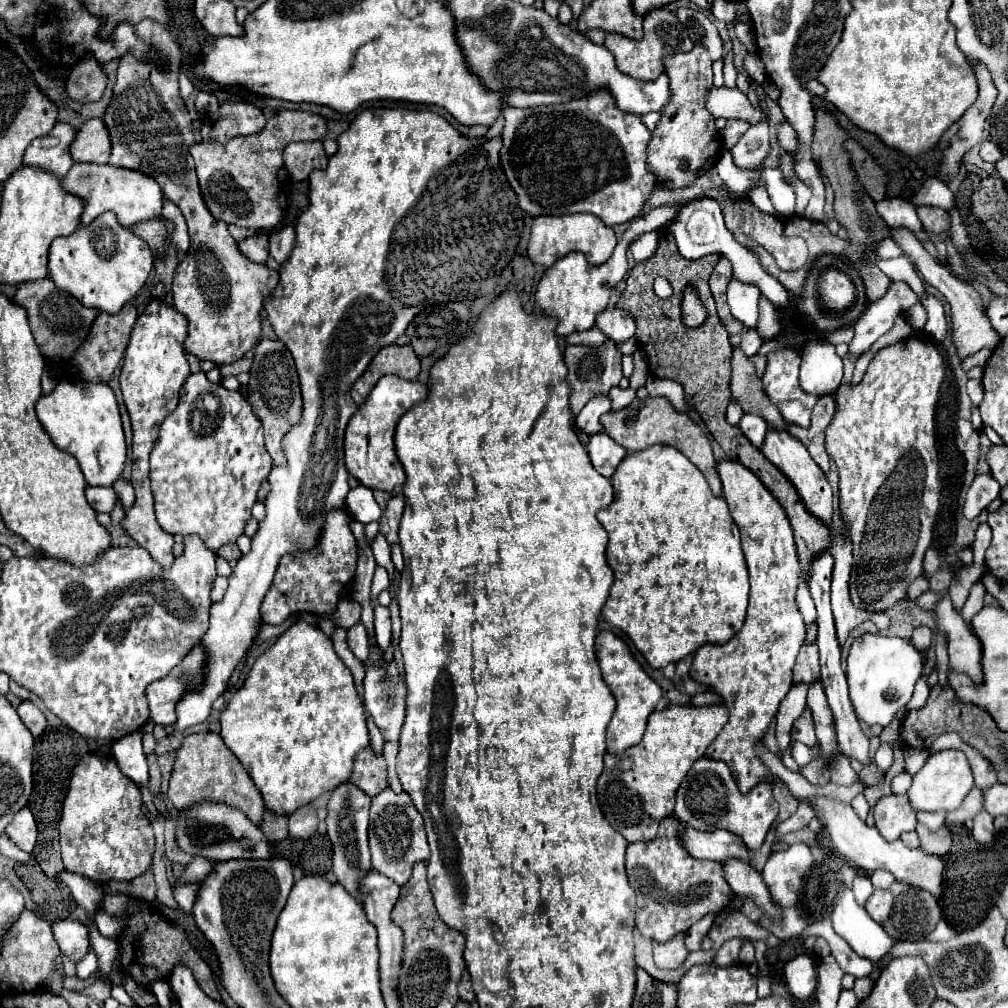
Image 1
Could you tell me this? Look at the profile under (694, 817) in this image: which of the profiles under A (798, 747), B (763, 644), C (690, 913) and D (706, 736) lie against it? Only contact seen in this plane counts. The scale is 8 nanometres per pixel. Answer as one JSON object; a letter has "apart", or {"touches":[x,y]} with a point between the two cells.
{"A":"apart","B":{"touches":[733,777]},"C":{"touches":[678,819]},"D":{"touches":[681,782]}}

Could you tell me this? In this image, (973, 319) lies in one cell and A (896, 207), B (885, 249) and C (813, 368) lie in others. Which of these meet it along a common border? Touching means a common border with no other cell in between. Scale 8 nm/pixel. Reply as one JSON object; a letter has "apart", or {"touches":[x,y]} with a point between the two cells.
{"A":{"touches":[906,227]},"B":{"touches":[895,243]},"C":"apart"}

